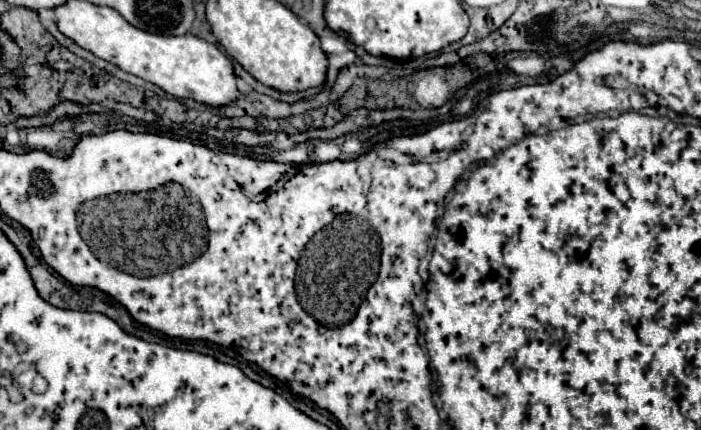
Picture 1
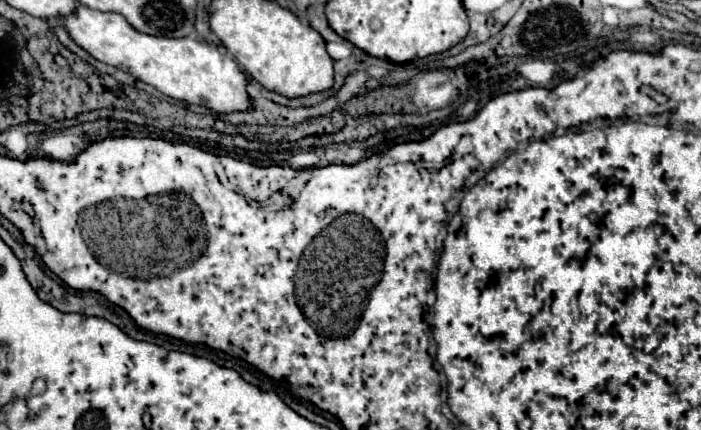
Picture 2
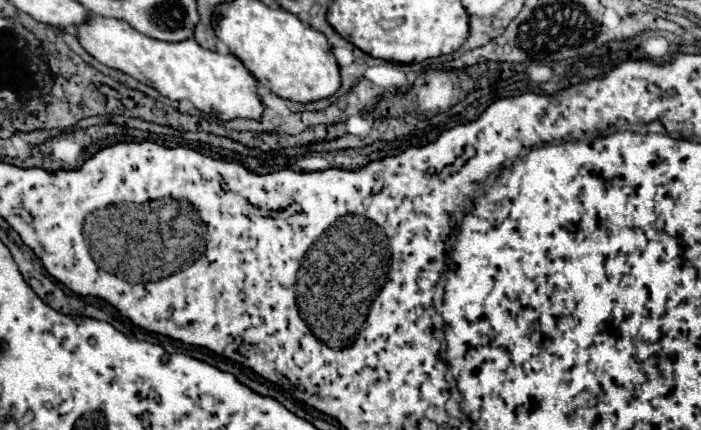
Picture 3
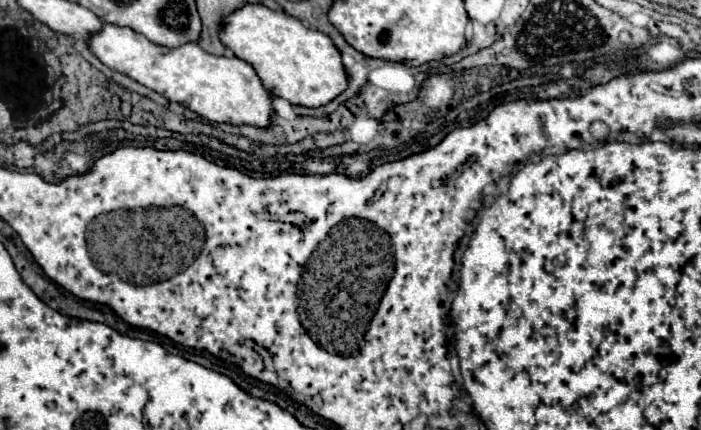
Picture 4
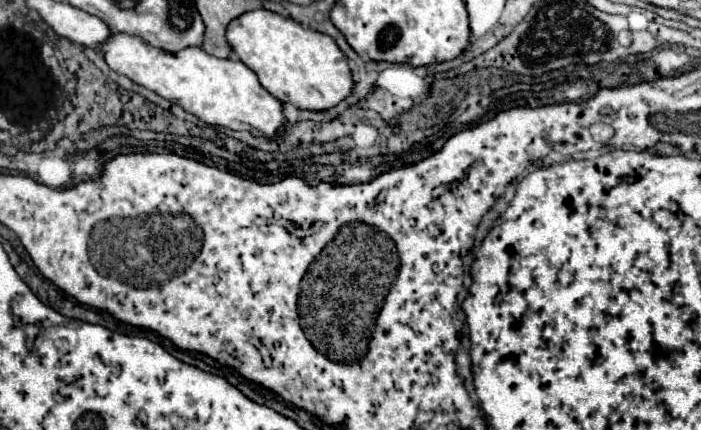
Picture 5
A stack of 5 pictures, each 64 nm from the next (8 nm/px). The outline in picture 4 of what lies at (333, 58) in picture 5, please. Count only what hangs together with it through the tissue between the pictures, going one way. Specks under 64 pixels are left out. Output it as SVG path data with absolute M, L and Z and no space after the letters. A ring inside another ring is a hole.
M246 4L240 12L226 16L220 40L240 60L248 62L256 70L266 90L290 104L306 108L326 106L348 88L342 56L334 42L326 34L304 26L286 12L270 10L262 4Z

